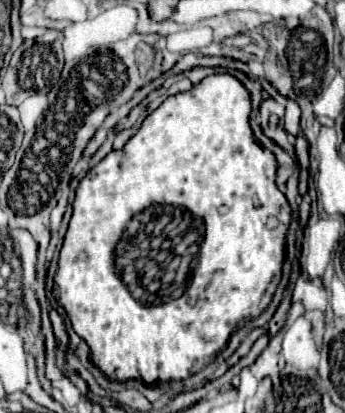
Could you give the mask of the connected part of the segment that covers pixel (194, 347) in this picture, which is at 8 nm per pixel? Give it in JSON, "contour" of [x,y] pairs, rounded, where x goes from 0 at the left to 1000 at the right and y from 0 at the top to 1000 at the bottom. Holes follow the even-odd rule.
{"contour":[[[606,182],[577,206],[565,206],[554,220],[478,240],[467,249],[467,259],[455,259],[438,278],[426,278],[409,312],[368,341],[368,351],[351,366],[322,366],[229,443],[223,472],[212,487],[212,521],[206,521],[200,554],[188,564],[177,617],[171,617],[171,651],[159,661],[165,734],[188,748],[194,768],[212,787],[212,801],[258,835],[264,874],[310,918],[345,923],[345,927],[391,918],[420,932],[530,923],[530,918],[577,903],[588,889],[600,889],[623,869],[623,860],[658,835],[664,816],[687,797],[699,797],[716,777],[751,768],[786,734],[791,709],[817,671],[826,569],[832,569],[832,554],[843,540],[843,501],[838,501],[826,472],[797,448],[797,414],[803,414],[797,375],[780,361],[757,361],[751,346],[733,337],[733,322],[722,308],[722,274],[728,274],[722,220],[675,182]],[[519,501],[548,511],[554,530],[525,530]],[[525,651],[536,651],[530,676],[519,676]]]}

